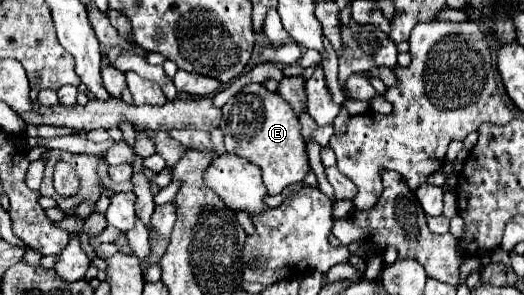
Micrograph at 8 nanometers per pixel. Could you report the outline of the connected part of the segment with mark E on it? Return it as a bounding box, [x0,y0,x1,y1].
[221,83,309,195]

